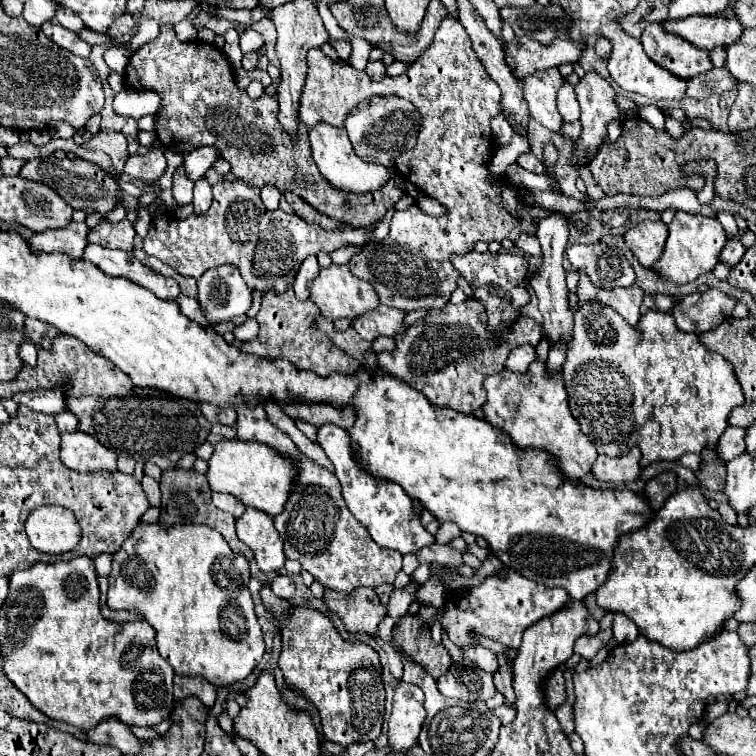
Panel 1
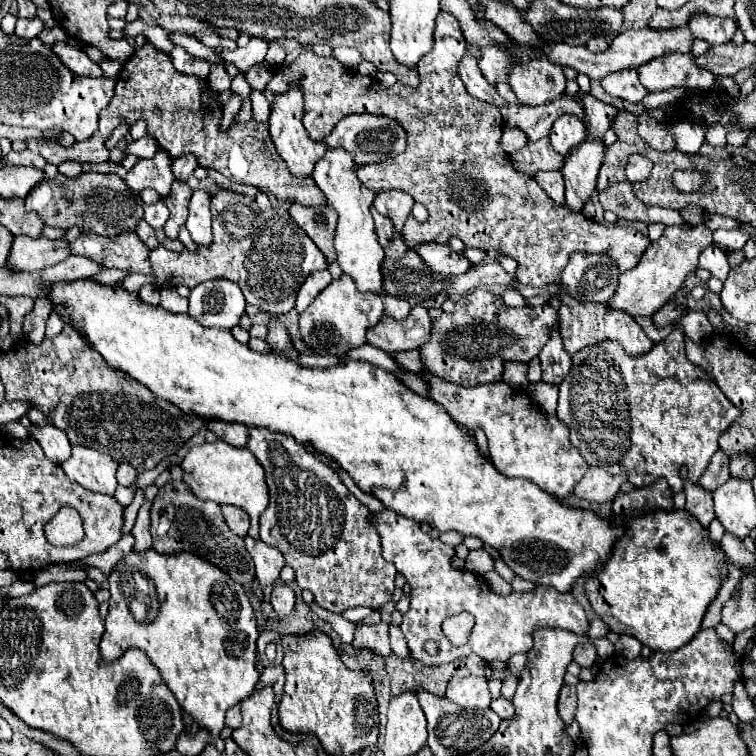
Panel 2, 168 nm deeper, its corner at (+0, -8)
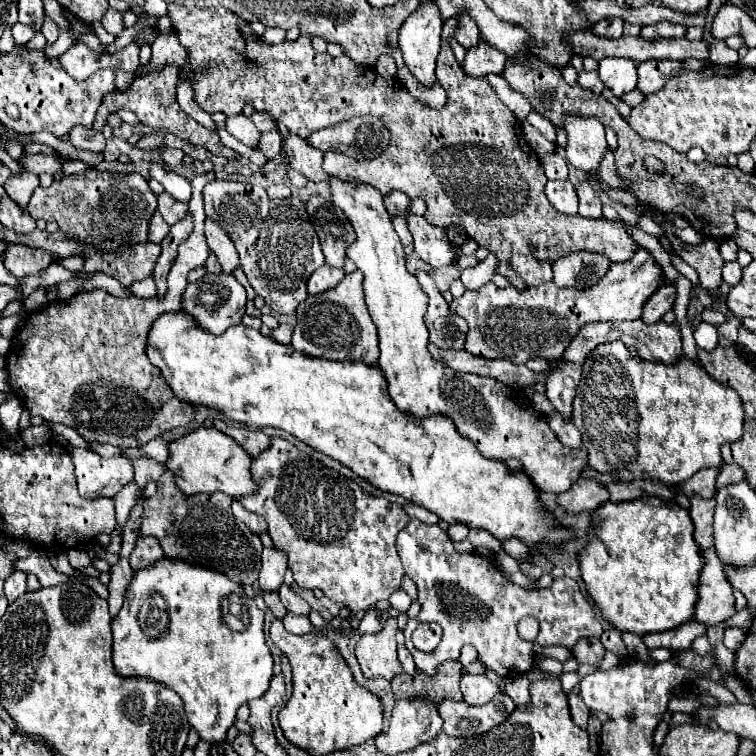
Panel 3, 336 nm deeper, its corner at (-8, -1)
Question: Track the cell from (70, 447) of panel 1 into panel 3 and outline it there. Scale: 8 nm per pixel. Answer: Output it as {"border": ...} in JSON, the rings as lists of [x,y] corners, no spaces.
{"border":[[[70,447],[68,453],[76,467],[74,475],[80,497],[84,499],[114,497],[126,483],[132,481],[132,463],[124,455],[102,459],[100,455],[82,447]]]}

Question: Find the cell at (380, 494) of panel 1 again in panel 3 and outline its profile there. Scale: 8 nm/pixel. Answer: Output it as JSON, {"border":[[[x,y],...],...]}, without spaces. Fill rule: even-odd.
{"border":[[[412,519],[396,537],[396,549],[398,549],[398,555],[402,559],[402,565],[404,565],[404,571],[406,575],[416,583],[418,587],[418,601],[422,603],[422,609],[420,609],[420,615],[410,619],[404,627],[404,637],[406,637],[406,649],[412,653],[414,657],[414,663],[416,663],[416,669],[424,671],[424,673],[432,673],[436,671],[436,667],[444,661],[450,661],[450,659],[458,659],[460,657],[460,649],[470,643],[476,647],[478,651],[478,657],[484,661],[484,665],[492,671],[496,671],[500,677],[508,679],[508,677],[514,677],[514,675],[522,675],[526,673],[532,663],[534,663],[534,657],[532,657],[532,647],[538,643],[542,647],[548,647],[548,645],[562,645],[562,647],[568,647],[572,649],[576,645],[576,641],[580,637],[600,637],[602,635],[602,625],[598,623],[596,615],[594,615],[594,609],[592,605],[586,601],[586,597],[580,593],[578,589],[578,583],[570,577],[560,577],[560,579],[554,579],[554,583],[548,587],[548,589],[524,589],[524,587],[518,587],[514,585],[512,581],[508,581],[500,569],[484,559],[484,557],[478,557],[474,553],[458,553],[454,547],[452,547],[452,539],[448,537],[446,531],[442,531],[438,525],[426,525],[422,521],[416,521]],[[522,617],[534,617],[538,623],[540,623],[540,631],[538,631],[538,637],[534,641],[524,641],[518,637],[516,633],[516,623],[522,619]],[[424,621],[438,621],[440,627],[444,629],[444,637],[440,641],[440,645],[432,651],[432,653],[422,653],[414,647],[412,643],[412,633],[414,629],[424,623]]]}

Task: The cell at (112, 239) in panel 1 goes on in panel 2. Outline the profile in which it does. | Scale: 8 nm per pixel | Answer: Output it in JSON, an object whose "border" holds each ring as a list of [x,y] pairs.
{"border":[[[82,234],[70,244],[72,254],[90,258],[104,268],[118,268],[136,274],[148,274],[150,248],[134,234],[120,234],[116,238],[104,238],[96,234]]]}

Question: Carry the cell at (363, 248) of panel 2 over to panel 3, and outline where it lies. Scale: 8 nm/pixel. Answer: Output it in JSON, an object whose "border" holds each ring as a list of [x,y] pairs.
{"border":[[[330,177],[328,179],[330,191],[332,191],[332,201],[338,205],[348,221],[352,223],[356,231],[356,241],[346,249],[346,257],[356,263],[356,267],[364,275],[364,295],[366,295],[366,305],[368,311],[378,327],[378,337],[380,337],[380,359],[378,365],[386,375],[388,381],[388,391],[396,407],[400,407],[406,413],[412,413],[416,417],[426,417],[432,413],[442,413],[454,419],[458,431],[468,437],[476,449],[488,457],[488,459],[518,459],[526,475],[540,487],[540,491],[550,491],[550,493],[564,493],[576,481],[584,467],[588,465],[588,451],[586,447],[582,449],[570,449],[558,441],[558,437],[552,433],[552,429],[546,425],[546,419],[534,411],[532,403],[524,397],[520,389],[514,387],[504,387],[504,383],[480,375],[470,375],[470,373],[458,373],[452,371],[450,367],[444,367],[442,363],[436,363],[430,353],[428,353],[429,333],[424,327],[424,311],[426,311],[426,301],[428,297],[424,295],[418,279],[408,273],[406,269],[406,255],[402,251],[400,239],[390,223],[390,215],[384,207],[382,195],[366,183],[346,183],[340,177]]]}

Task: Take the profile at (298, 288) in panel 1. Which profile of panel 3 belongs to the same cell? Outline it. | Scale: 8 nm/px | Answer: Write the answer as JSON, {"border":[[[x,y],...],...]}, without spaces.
{"border":[[[324,263],[324,265],[308,279],[308,295],[316,295],[316,293],[322,293],[322,291],[332,289],[342,277],[344,277],[344,271],[342,271],[342,269],[334,269],[334,267],[328,267],[328,265]]]}

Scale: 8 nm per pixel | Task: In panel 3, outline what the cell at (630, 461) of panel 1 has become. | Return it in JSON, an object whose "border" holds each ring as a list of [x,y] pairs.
{"border":[[[580,477],[566,493],[558,495],[558,503],[572,513],[584,511],[584,509],[598,509],[602,503],[610,499],[608,489],[592,479],[592,477]]]}

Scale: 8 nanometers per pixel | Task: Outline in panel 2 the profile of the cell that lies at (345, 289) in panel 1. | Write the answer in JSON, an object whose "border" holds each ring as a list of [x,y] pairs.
{"border":[[[350,276],[334,280],[324,288],[316,300],[300,314],[300,336],[304,344],[318,356],[334,356],[340,362],[346,360],[346,352],[366,344],[366,330],[376,326],[382,316],[382,300],[372,292],[360,292]]]}

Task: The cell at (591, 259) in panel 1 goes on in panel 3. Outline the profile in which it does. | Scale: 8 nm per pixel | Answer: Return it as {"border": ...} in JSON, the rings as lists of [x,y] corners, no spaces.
{"border":[[[574,251],[552,263],[554,283],[558,287],[588,289],[606,275],[610,265],[612,261],[606,255],[590,251]]]}

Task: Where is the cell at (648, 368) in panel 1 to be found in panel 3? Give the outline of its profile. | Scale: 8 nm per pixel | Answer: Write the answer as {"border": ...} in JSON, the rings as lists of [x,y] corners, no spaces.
{"border":[[[612,341],[612,343],[604,343],[600,347],[596,347],[588,359],[582,365],[582,381],[580,387],[576,391],[576,399],[574,399],[574,409],[572,409],[572,423],[576,425],[576,429],[582,433],[582,443],[588,449],[588,463],[592,469],[596,469],[598,473],[612,473],[618,475],[622,481],[632,481],[632,479],[656,479],[668,485],[678,485],[684,483],[686,479],[690,479],[692,475],[696,475],[700,469],[704,467],[720,467],[722,465],[722,455],[720,455],[720,447],[728,441],[738,441],[742,437],[742,423],[744,423],[744,407],[740,397],[736,395],[736,391],[728,389],[726,385],[718,383],[716,379],[712,379],[696,361],[680,355],[674,363],[662,363],[662,361],[636,361],[630,351],[626,349],[624,343],[620,341]]]}

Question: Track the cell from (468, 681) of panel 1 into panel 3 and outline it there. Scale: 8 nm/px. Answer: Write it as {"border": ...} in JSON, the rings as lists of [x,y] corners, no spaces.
{"border":[[[462,675],[462,693],[464,693],[464,701],[470,705],[484,705],[488,701],[492,701],[500,691],[494,683],[490,683],[484,675]]]}

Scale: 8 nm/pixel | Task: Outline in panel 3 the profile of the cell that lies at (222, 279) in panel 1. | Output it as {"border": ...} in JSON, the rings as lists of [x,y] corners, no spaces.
{"border":[[[206,273],[200,281],[190,283],[188,291],[184,291],[184,303],[182,303],[182,311],[190,313],[192,317],[196,317],[196,323],[216,335],[224,333],[230,325],[238,325],[244,317],[246,311],[246,289],[232,277],[226,273]]]}

